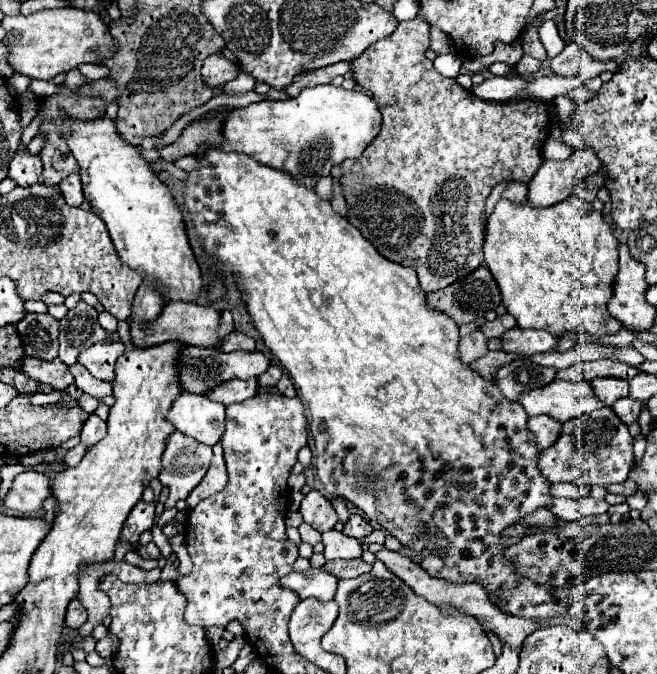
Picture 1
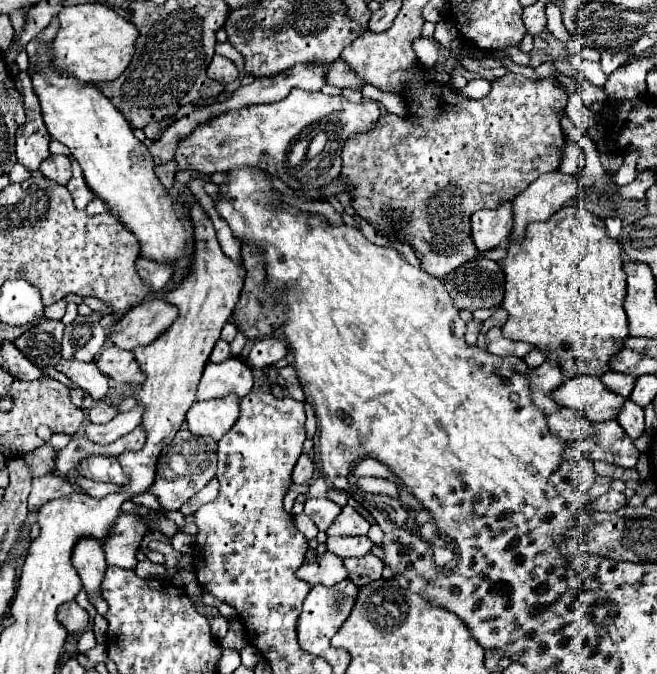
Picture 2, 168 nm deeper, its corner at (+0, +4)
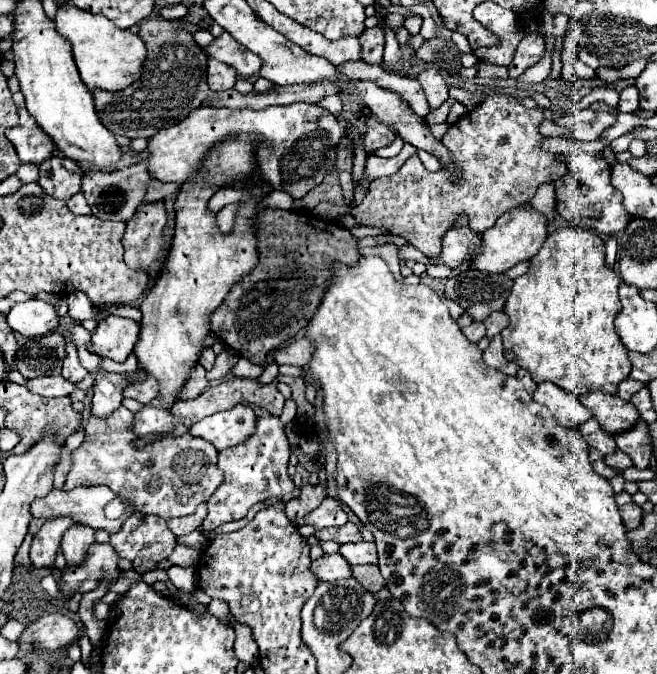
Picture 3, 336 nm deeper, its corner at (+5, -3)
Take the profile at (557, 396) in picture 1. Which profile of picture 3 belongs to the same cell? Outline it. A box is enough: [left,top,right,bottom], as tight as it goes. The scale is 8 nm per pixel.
[580,391,640,433]

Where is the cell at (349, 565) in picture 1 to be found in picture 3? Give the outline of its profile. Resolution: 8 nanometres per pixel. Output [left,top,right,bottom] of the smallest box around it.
[352,565,386,593]

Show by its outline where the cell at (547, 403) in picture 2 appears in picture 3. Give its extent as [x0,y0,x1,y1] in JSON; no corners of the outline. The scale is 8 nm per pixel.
[532,381,592,429]

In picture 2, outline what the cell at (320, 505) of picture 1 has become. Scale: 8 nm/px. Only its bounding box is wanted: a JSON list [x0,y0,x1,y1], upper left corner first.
[305,498,341,532]

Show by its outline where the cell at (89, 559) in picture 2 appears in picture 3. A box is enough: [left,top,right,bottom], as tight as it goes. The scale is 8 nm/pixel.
[62,523,94,565]

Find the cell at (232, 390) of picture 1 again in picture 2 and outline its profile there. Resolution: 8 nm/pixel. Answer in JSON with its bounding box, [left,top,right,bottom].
[197,358,253,400]

